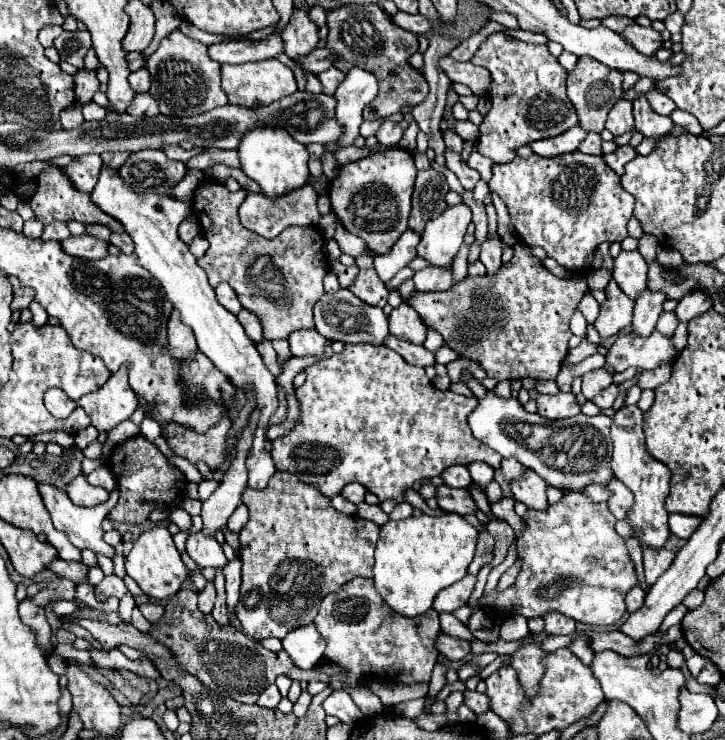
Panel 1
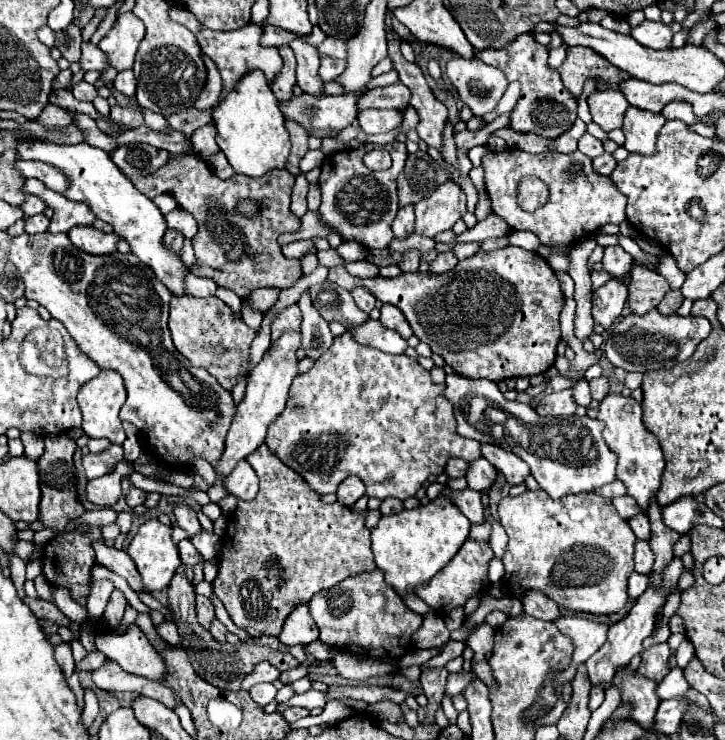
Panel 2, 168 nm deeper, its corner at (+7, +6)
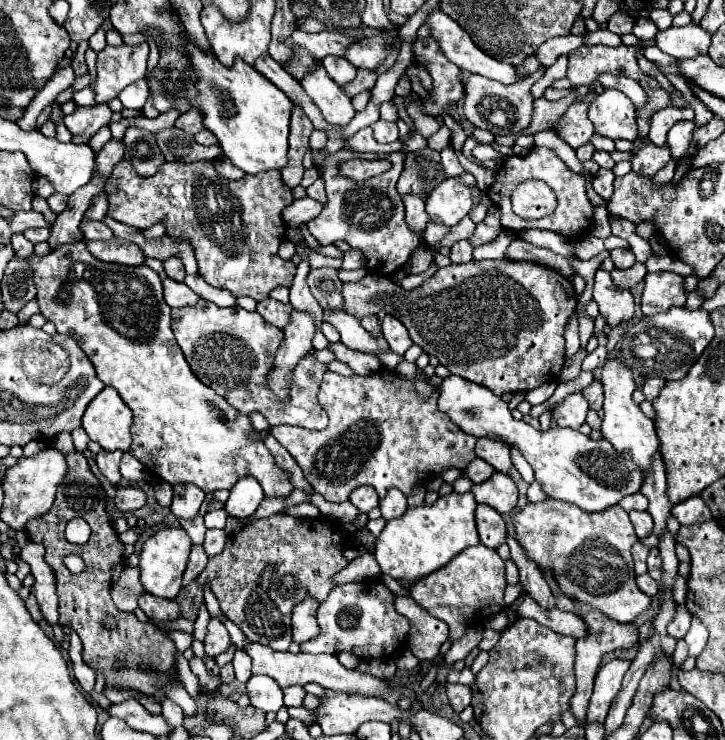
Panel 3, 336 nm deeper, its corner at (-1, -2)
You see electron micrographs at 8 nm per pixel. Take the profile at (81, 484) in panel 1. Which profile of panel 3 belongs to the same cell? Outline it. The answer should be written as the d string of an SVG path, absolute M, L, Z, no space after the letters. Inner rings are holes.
M128 486L128 488L118 488L116 496L116 508L120 512L132 512L146 506L146 494L140 488Z

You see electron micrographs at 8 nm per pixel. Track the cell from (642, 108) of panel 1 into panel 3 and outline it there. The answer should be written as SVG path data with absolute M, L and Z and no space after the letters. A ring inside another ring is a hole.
M646 140L646 144L632 156L632 172L652 178L664 164L668 164L670 158L670 148L658 148L652 142Z

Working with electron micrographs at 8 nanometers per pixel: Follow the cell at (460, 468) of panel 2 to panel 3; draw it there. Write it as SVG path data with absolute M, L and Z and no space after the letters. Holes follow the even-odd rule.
M474 458L474 460L468 464L466 474L468 474L470 480L474 480L474 484L480 484L480 482L488 480L488 478L494 474L494 468L492 468L488 462L484 462L482 458Z

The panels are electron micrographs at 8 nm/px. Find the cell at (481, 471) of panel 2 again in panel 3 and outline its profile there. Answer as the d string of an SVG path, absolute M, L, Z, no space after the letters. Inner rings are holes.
M494 472L486 482L474 484L472 494L476 496L478 504L486 504L502 516L510 514L518 502L518 488L514 480L504 472Z

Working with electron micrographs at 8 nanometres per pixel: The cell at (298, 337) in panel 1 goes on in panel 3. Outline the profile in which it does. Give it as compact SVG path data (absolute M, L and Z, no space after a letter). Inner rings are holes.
M264 298L262 302L258 302L256 306L256 312L272 326L276 328L284 328L284 324L288 324L288 316L292 312L292 306L290 304L282 304L278 300L272 300L272 298Z

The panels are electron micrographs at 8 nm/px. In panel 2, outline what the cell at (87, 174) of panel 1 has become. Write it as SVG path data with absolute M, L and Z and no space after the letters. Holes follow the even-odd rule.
M18 158L18 160L14 162L14 166L22 172L24 178L38 178L38 180L42 180L50 190L56 190L58 194L64 194L64 192L68 190L68 186L70 186L70 180L66 178L66 174L64 174L60 168L52 166L52 164L36 162L36 160L26 162L26 160L20 160L20 158Z

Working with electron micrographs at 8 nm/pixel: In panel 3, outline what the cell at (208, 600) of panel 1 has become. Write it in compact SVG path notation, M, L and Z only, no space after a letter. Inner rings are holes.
M210 620L210 624L208 624L208 636L204 640L206 654L210 658L216 658L218 654L226 652L230 646L232 646L232 640L230 640L230 634L228 634L226 626L220 620Z

